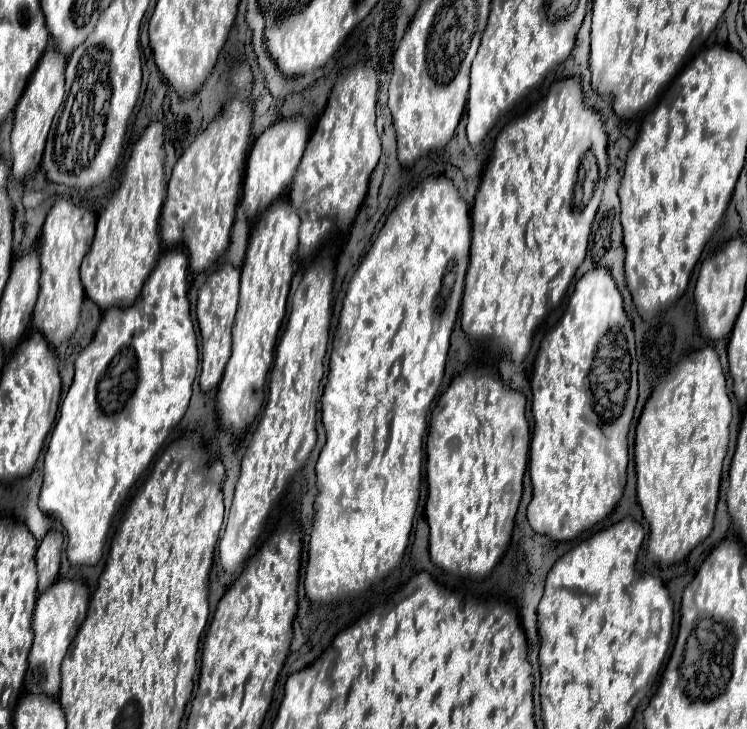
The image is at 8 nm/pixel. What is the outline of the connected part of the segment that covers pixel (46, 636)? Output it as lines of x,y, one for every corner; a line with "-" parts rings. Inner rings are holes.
59,578
45,590
45,594
39,594
37,604
35,604
35,614
33,614
33,632
35,640
29,652
29,670
25,676
25,690
31,694
47,694
47,696
57,696
59,686
61,686
61,660
73,642
81,622
85,620
89,604
89,590
83,584
83,580
67,580

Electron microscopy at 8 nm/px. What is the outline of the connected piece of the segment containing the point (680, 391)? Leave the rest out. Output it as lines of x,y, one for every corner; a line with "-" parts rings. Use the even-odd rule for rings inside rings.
701,348
697,352
687,354
685,358
681,358
681,362
677,362
677,366
673,366
673,370
669,370
669,378
665,378
665,382
661,382
661,386
657,386
657,390
653,390
653,394
649,396
649,402
645,402
645,408
641,412
641,418
637,422
637,430
635,430
635,472
637,472
637,502
643,510
645,520
649,522
649,542
647,542
647,556
651,562
655,564
675,564
681,562
701,540
705,540
713,528
713,514
715,514
715,506
717,506
717,496
719,496
719,484
721,484
721,468
723,468
723,460
727,454
727,428
731,422
731,402
727,396
727,388
725,388
725,376
721,372
721,364
717,358
717,352
713,348

